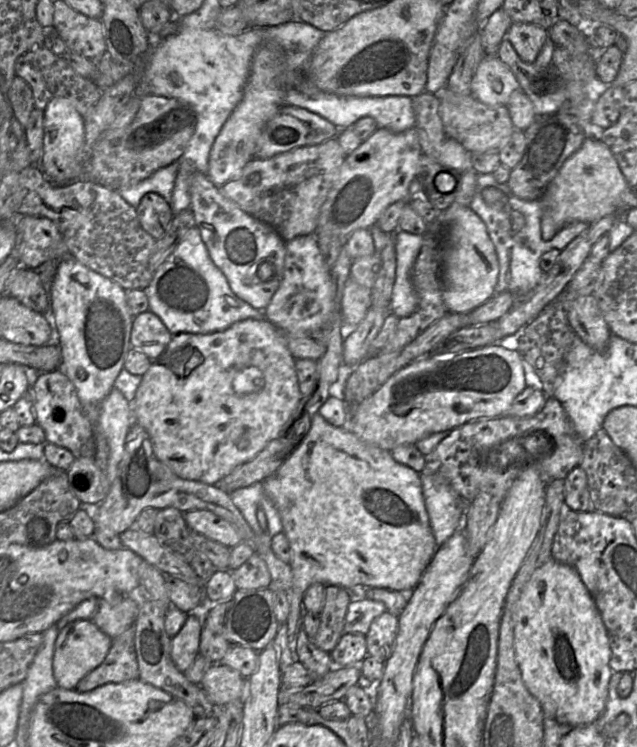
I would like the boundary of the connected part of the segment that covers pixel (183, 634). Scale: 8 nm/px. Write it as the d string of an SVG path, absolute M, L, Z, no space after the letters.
M190 613L180 631L171 639L171 658L180 672L186 671L199 654L202 628L201 613Z

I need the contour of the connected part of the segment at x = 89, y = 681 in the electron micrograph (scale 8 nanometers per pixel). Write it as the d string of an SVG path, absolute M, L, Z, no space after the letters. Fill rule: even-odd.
M114 639L104 661L85 675L75 690L91 691L108 683L121 683L139 679L139 667L135 647L123 640Z

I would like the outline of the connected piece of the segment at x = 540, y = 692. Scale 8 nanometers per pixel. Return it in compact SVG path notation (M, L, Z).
M552 558L548 559L542 566L536 569L524 586L514 607L513 630L515 659L521 672L522 680L527 690L539 701L544 716L554 719L562 725L570 725L573 728L594 722L604 711L607 701L608 683L612 675L612 670L609 666L611 650L607 630L601 618L601 614L578 572L573 567L560 563Z

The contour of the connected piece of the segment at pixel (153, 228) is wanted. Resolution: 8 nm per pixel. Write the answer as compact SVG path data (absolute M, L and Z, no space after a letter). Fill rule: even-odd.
M154 192L145 194L136 212L142 228L155 240L165 236L173 213L170 204L161 195Z

